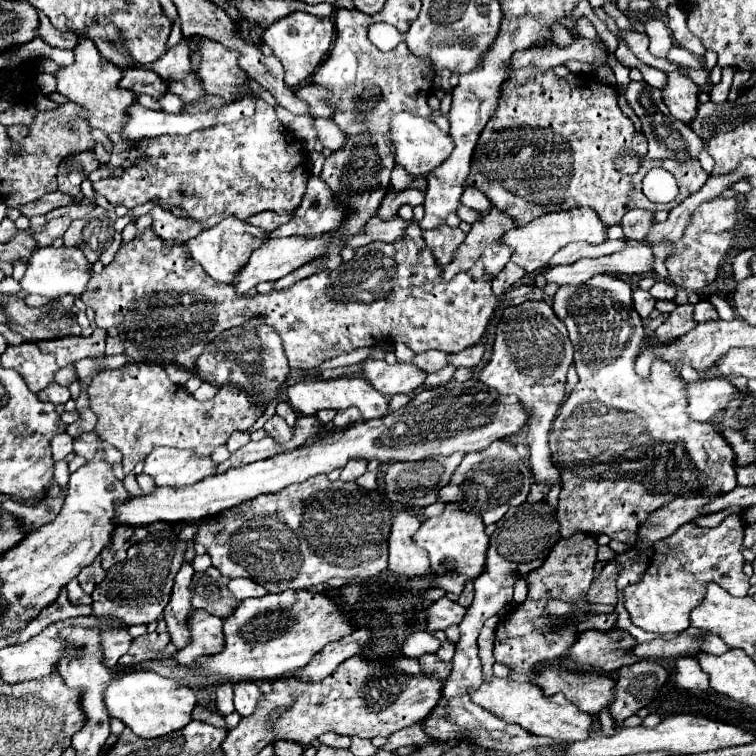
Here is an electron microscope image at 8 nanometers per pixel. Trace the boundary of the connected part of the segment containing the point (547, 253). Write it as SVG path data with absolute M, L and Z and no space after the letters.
M576 207L576 209L568 209L568 211L546 213L534 221L530 221L524 227L512 229L502 237L502 243L514 249L514 255L510 257L512 263L520 265L526 273L534 273L534 271L542 269L548 263L548 259L554 253L558 253L562 247L566 247L568 243L574 243L574 241L602 243L606 239L606 231L608 231L608 225L600 221L598 213L594 213L590 207Z

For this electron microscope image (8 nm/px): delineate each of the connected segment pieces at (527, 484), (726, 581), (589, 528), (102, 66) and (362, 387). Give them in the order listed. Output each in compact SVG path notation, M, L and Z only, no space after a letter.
M494 441L480 453L464 455L460 467L452 475L450 483L440 491L442 501L458 503L464 511L478 513L486 525L496 523L510 507L518 507L526 501L526 495L534 483L528 465L520 459L516 447L506 441Z
M730 513L718 527L682 525L666 539L652 545L652 559L640 581L624 589L624 607L634 625L654 633L680 633L690 627L690 611L704 599L708 583L718 583L734 597L744 597L750 589L742 573L744 557L740 553L744 539L744 519Z
M598 275L598 293L556 293L552 309L554 309L556 317L560 321L564 321L564 325L568 329L570 341L574 345L574 363L576 363L576 371L578 371L578 377L580 377L578 385L572 389L570 397L560 407L560 415L556 417L556 421L552 425L552 433L550 433L552 461L562 475L562 491L560 491L560 503L558 503L558 523L560 523L562 537L570 537L576 531L584 531L588 535L606 533L610 539L618 539L622 543L634 545L638 529L648 519L648 515L654 513L656 509L660 509L662 505L674 501L674 497L698 497L698 495L712 495L712 493L728 493L738 485L736 473L734 473L734 467L732 467L732 459L734 459L732 447L728 445L726 437L720 435L718 427L714 427L712 423L694 421L686 413L686 405L688 405L686 383L676 373L674 365L666 365L666 363L658 361L658 363L652 365L652 375L650 375L648 381L640 381L640 377L636 377L632 361L636 361L636 353L640 353L640 349L644 345L644 337L642 337L644 327L642 327L640 315L636 313L636 309L632 305L632 289L626 281L610 277L610 275Z
M80 39L80 45L74 49L74 55L76 55L76 61L68 67L60 67L60 71L56 73L58 93L66 95L70 101L80 105L84 109L82 115L86 115L90 119L92 127L102 129L108 135L120 131L124 127L124 123L128 121L128 107L134 105L136 97L138 97L136 93L130 93L130 91L118 87L124 71L120 67L108 63L90 39Z
M338 377L338 379L302 379L286 389L290 405L302 413L302 415L316 415L320 409L348 409L348 407L358 407L362 413L364 421L378 419L386 415L388 403L382 393L378 393L364 377Z

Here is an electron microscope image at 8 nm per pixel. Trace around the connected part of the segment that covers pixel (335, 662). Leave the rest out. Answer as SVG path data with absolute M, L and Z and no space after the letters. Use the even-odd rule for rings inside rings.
M358 629L356 633L342 637L340 641L328 643L304 669L290 673L290 677L298 677L298 679L308 679L308 681L320 681L324 677L328 677L330 673L334 673L334 669L346 661L348 657L356 655L362 651L362 647L366 645L366 641L370 639L372 629Z

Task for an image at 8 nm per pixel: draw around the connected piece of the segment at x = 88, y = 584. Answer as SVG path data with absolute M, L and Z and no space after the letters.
M96 557L96 561L90 563L88 567L84 567L76 579L78 579L82 591L84 591L86 595L92 595L92 591L94 591L96 585L104 579L104 575L106 575L106 571L104 571L102 565L100 565L100 557Z

